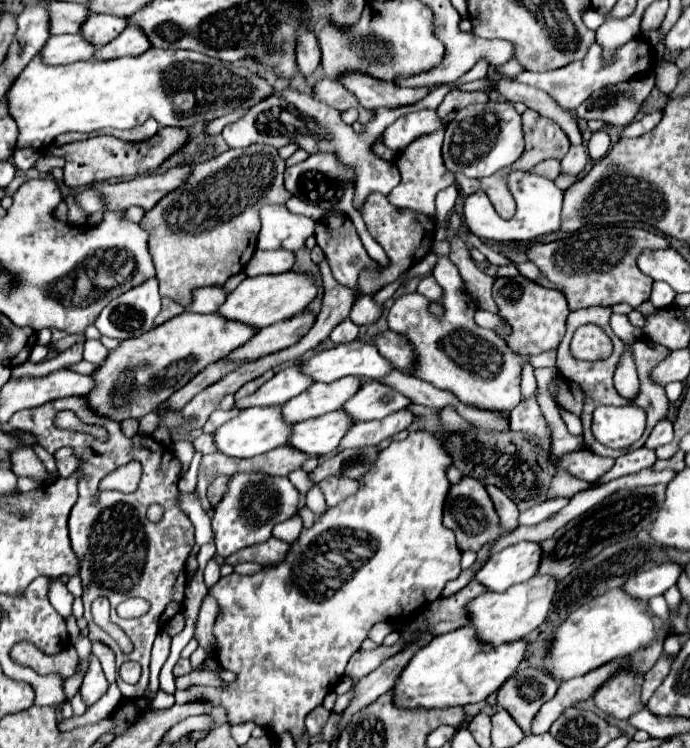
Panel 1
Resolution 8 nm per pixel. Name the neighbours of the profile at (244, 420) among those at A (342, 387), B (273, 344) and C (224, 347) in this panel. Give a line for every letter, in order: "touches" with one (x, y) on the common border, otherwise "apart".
A: touches (283, 416)
B: apart
C: apart

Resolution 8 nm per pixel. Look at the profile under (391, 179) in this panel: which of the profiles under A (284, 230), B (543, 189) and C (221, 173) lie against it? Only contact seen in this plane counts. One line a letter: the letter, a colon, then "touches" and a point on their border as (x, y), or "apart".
A: apart
B: apart
C: touches (255, 143)

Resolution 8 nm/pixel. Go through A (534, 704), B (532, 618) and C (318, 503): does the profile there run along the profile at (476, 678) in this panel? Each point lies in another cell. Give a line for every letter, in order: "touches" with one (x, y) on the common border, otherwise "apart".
A: touches (506, 679)
B: touches (491, 644)
C: apart

